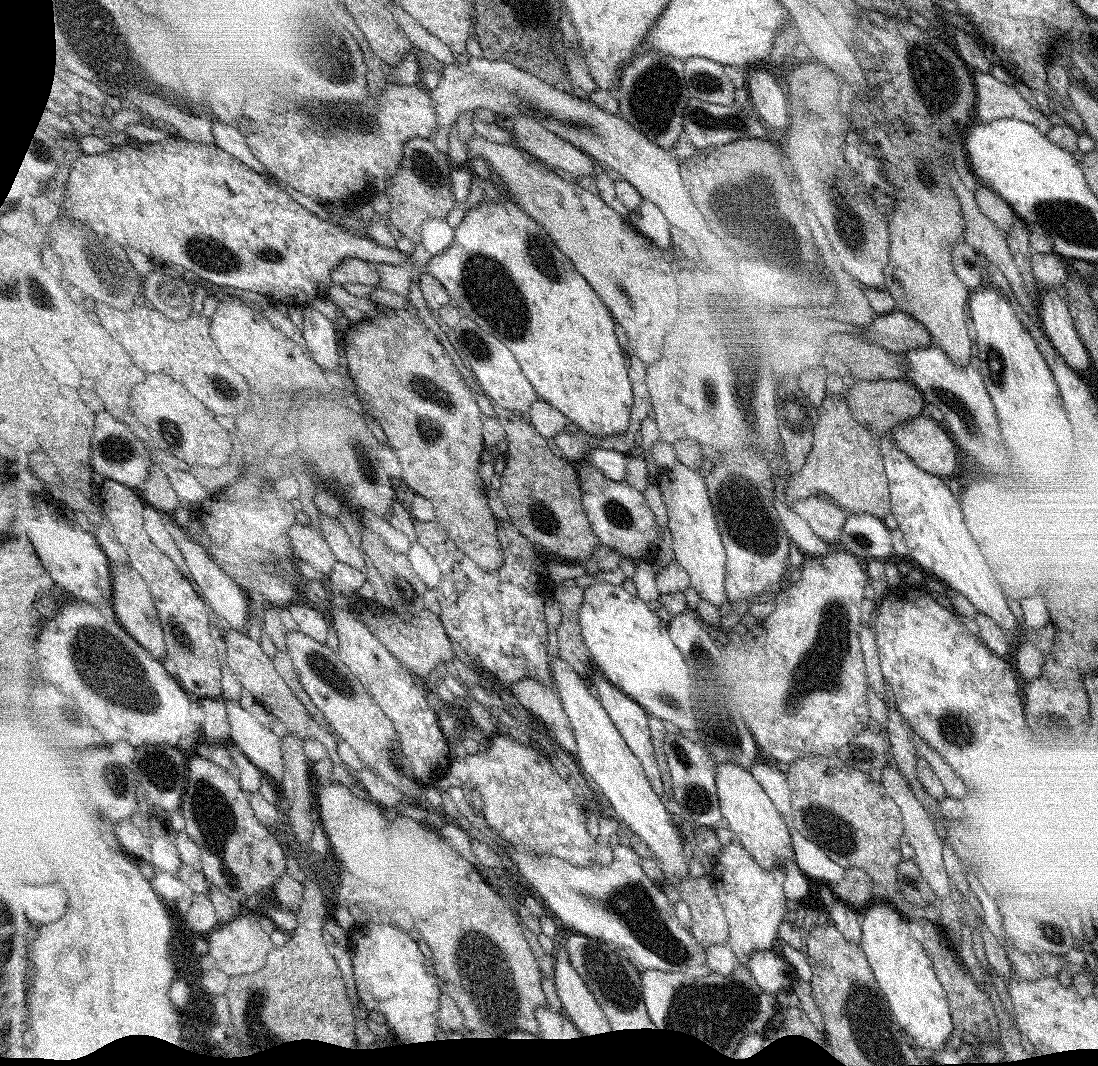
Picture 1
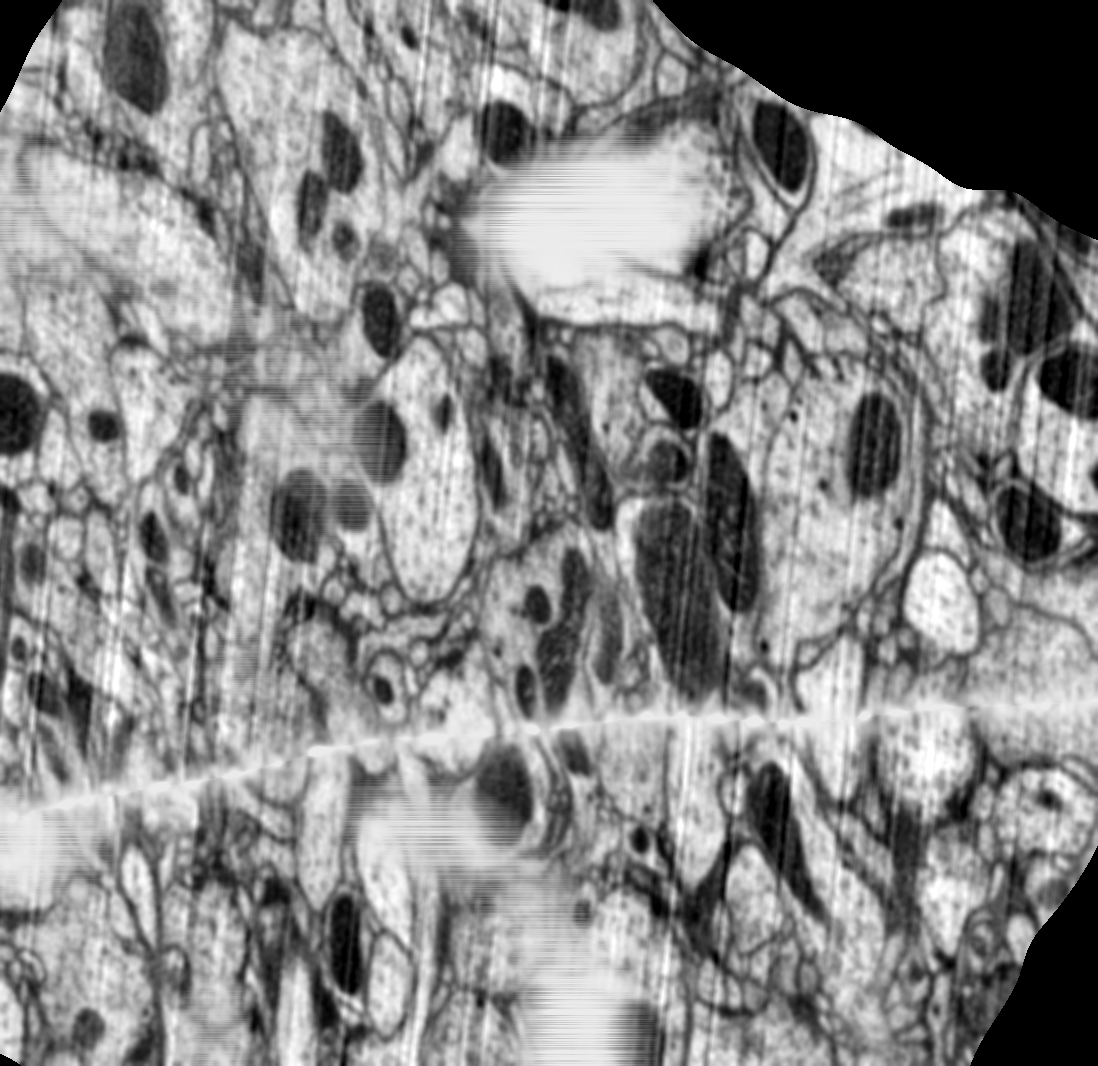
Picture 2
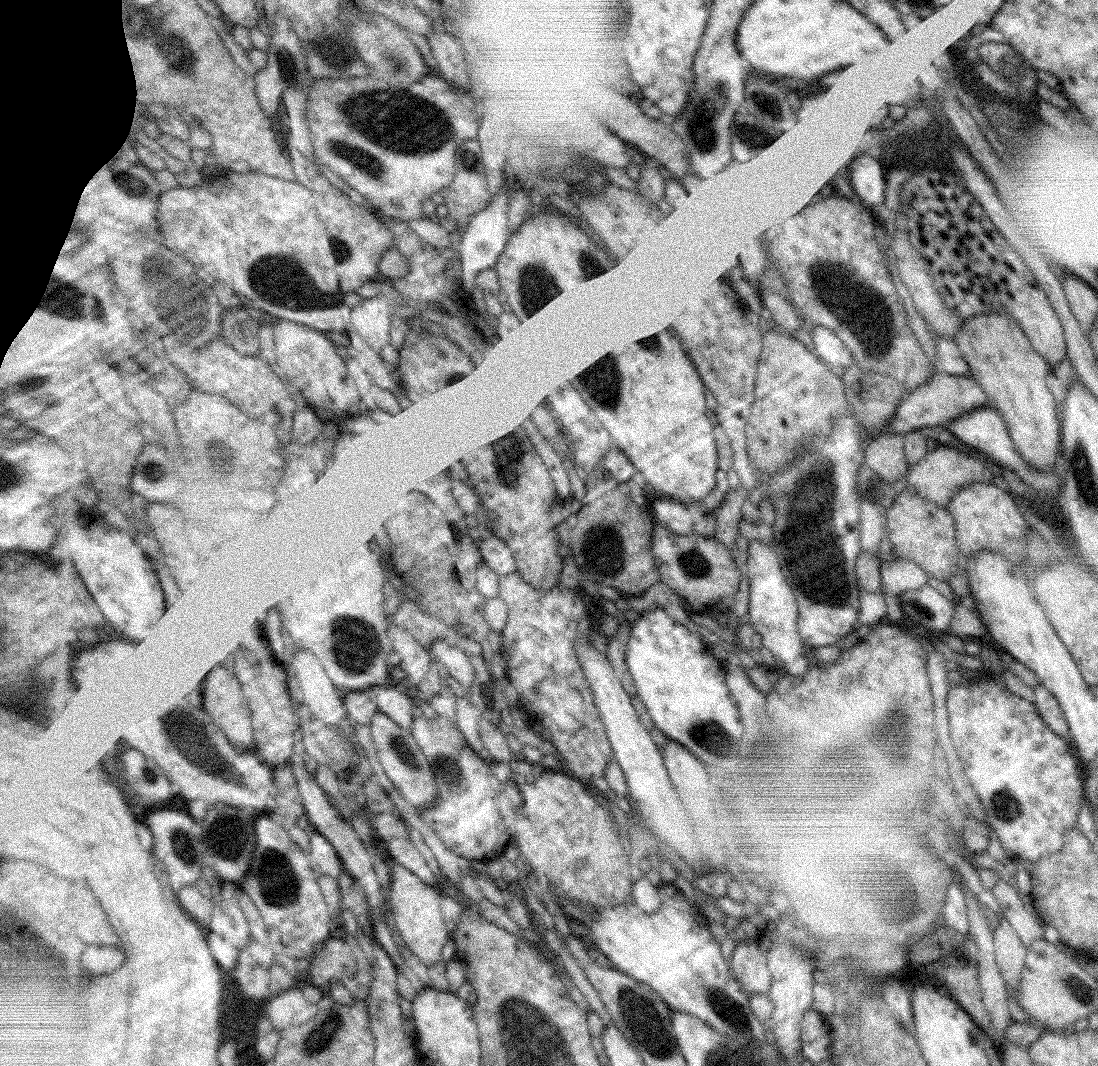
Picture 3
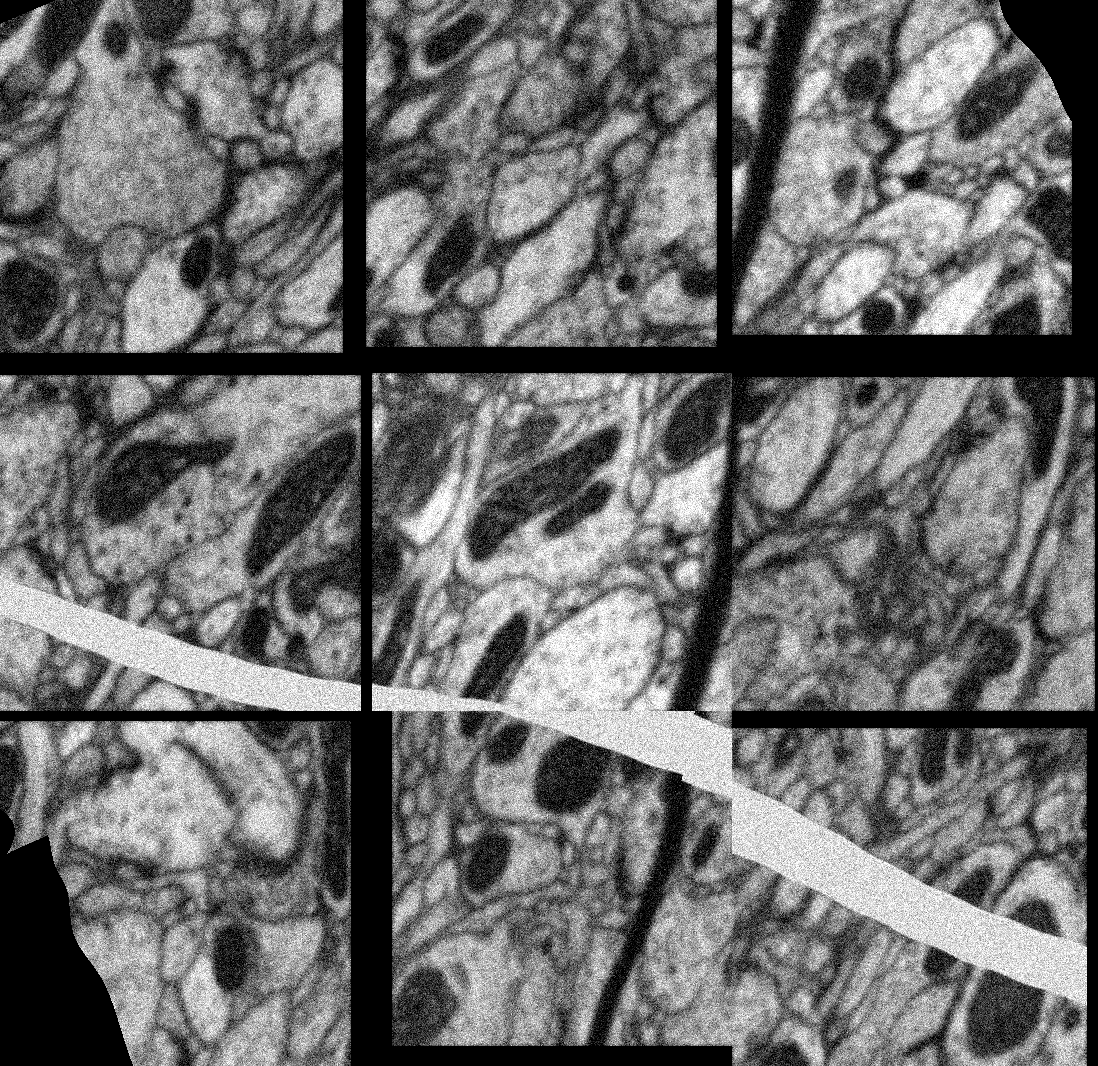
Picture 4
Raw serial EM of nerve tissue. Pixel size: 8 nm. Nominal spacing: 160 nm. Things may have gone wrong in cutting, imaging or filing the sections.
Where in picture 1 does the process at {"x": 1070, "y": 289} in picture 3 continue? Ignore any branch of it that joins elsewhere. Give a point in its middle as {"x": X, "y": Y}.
{"x": 993, "y": 206}

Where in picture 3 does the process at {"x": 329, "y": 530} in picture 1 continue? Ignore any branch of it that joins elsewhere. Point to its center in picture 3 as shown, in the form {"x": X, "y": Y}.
{"x": 456, "y": 661}

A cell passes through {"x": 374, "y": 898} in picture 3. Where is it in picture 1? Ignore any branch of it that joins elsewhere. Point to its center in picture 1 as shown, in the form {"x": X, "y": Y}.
{"x": 265, "y": 749}

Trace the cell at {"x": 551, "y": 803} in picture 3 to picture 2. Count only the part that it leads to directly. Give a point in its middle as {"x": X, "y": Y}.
{"x": 204, "y": 924}

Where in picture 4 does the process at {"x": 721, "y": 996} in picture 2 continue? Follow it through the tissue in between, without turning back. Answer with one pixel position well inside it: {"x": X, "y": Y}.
{"x": 630, "y": 158}

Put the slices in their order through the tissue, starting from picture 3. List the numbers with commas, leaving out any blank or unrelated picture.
3, 1, 4, 2

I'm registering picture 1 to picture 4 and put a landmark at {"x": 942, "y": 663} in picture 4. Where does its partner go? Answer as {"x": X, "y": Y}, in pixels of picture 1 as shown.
{"x": 413, "y": 714}

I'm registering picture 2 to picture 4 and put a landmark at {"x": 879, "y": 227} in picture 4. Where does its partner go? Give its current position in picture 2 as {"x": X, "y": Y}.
{"x": 404, "y": 1063}

